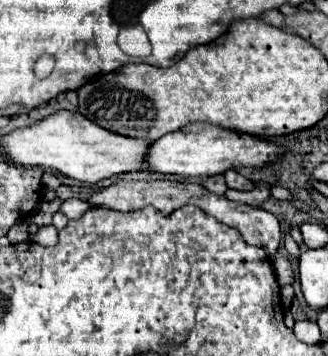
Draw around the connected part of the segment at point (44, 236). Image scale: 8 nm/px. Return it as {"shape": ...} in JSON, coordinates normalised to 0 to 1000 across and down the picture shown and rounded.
{"shape":[[[137,632],[137,638],[119,638],[113,654],[95,654],[88,660],[95,677],[119,683],[119,688],[168,688],[174,683],[174,643],[162,632]]]}

